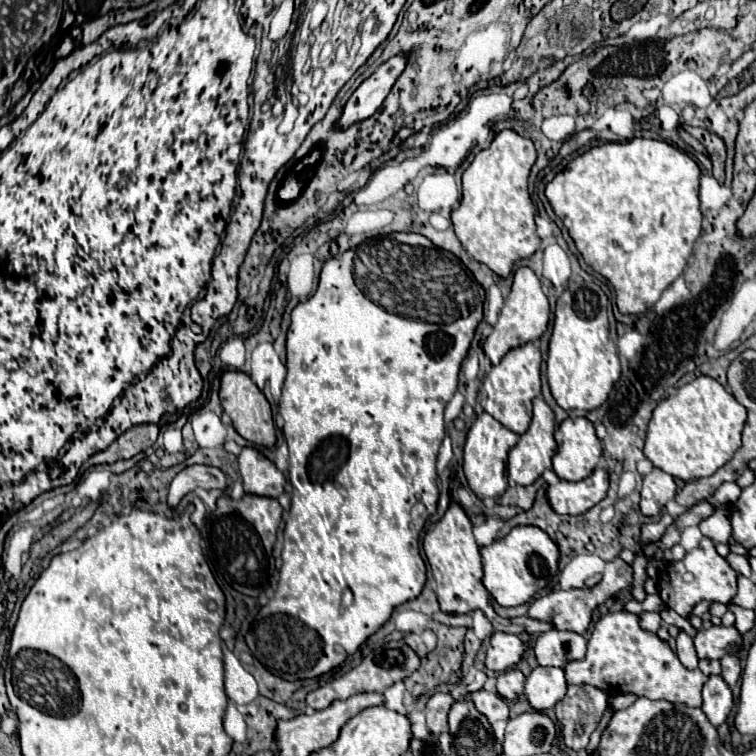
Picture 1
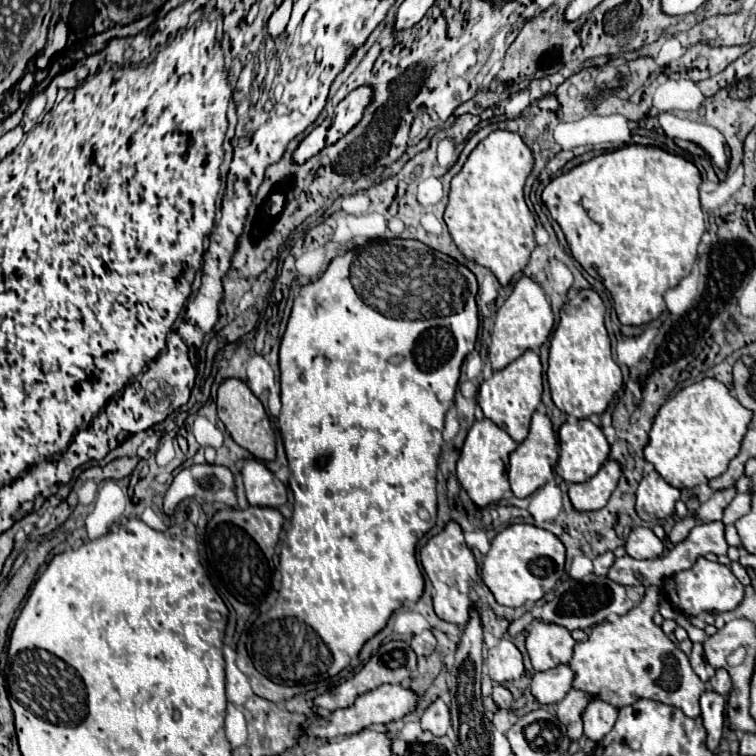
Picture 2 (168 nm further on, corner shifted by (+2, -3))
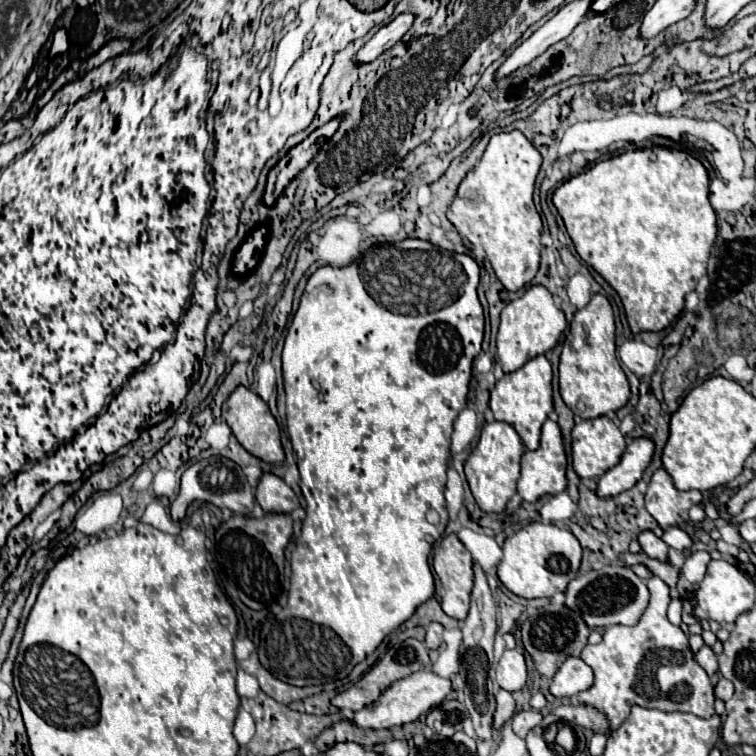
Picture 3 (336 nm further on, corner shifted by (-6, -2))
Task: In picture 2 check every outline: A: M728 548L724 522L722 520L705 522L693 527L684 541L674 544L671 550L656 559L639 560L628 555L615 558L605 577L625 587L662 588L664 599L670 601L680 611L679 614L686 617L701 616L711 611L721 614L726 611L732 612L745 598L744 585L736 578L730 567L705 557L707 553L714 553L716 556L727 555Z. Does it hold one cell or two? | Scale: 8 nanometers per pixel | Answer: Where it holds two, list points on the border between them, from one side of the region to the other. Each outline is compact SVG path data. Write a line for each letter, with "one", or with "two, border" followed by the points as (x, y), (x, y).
A: two, border (704, 556), (699, 556), (690, 568), (674, 572), (662, 584), (662, 587)

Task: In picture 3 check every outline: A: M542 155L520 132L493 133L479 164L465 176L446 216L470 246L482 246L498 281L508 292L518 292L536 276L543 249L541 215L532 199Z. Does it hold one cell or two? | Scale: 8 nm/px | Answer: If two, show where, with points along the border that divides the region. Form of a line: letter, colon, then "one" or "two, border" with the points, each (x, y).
A: one

